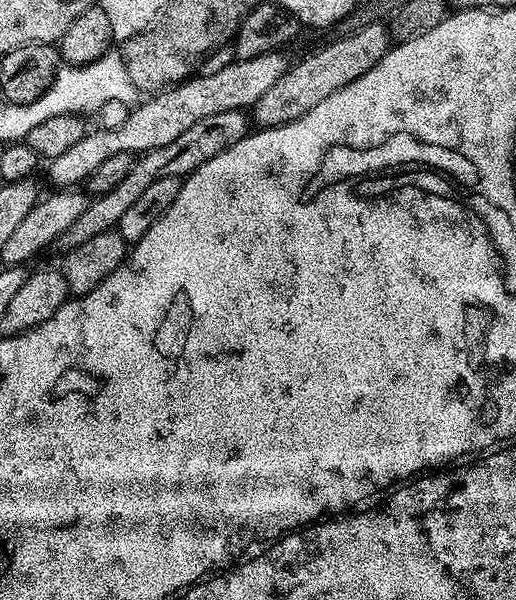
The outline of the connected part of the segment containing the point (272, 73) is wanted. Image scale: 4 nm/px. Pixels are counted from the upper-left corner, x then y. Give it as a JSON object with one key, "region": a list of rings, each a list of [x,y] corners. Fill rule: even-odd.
{"region":[[[276,52],[253,56],[249,60],[231,60],[228,66],[223,66],[220,70],[213,71],[212,74],[200,73],[198,76],[188,78],[186,82],[172,85],[170,88],[148,97],[151,99],[141,103],[116,130],[92,129],[77,144],[73,144],[73,148],[68,148],[66,152],[61,152],[61,156],[54,158],[50,163],[52,180],[59,188],[78,187],[80,184],[86,183],[89,172],[94,172],[106,158],[114,156],[117,152],[129,152],[136,156],[145,154],[153,148],[161,148],[161,144],[169,144],[172,140],[177,140],[177,136],[181,136],[181,132],[186,132],[187,129],[193,128],[193,124],[198,124],[199,121],[205,120],[209,116],[230,110],[254,107],[255,102],[261,100],[261,96],[265,96],[265,92],[269,92],[269,88],[273,88],[273,84],[277,84],[277,80],[281,80],[287,73],[289,61],[287,62],[285,55],[286,53]]]}

